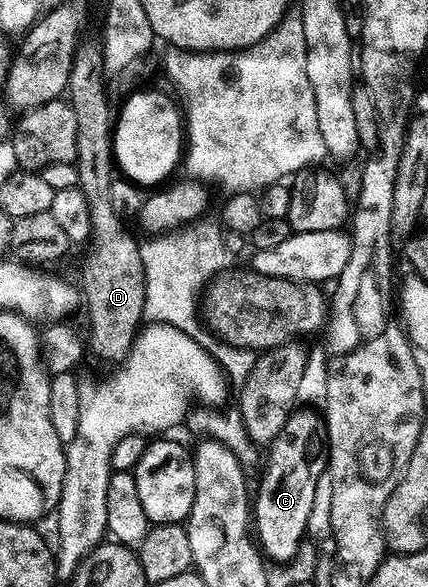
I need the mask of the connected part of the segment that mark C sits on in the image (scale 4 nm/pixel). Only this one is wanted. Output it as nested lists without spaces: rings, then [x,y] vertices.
[[[296,409],[288,417],[284,429],[280,429],[278,436],[268,445],[267,451],[270,452],[266,455],[266,468],[258,483],[258,493],[256,489],[252,499],[252,531],[263,556],[270,561],[275,559],[278,565],[289,564],[307,538],[308,517],[320,482],[318,458],[324,455],[319,431],[319,416],[317,419],[310,411]]]

